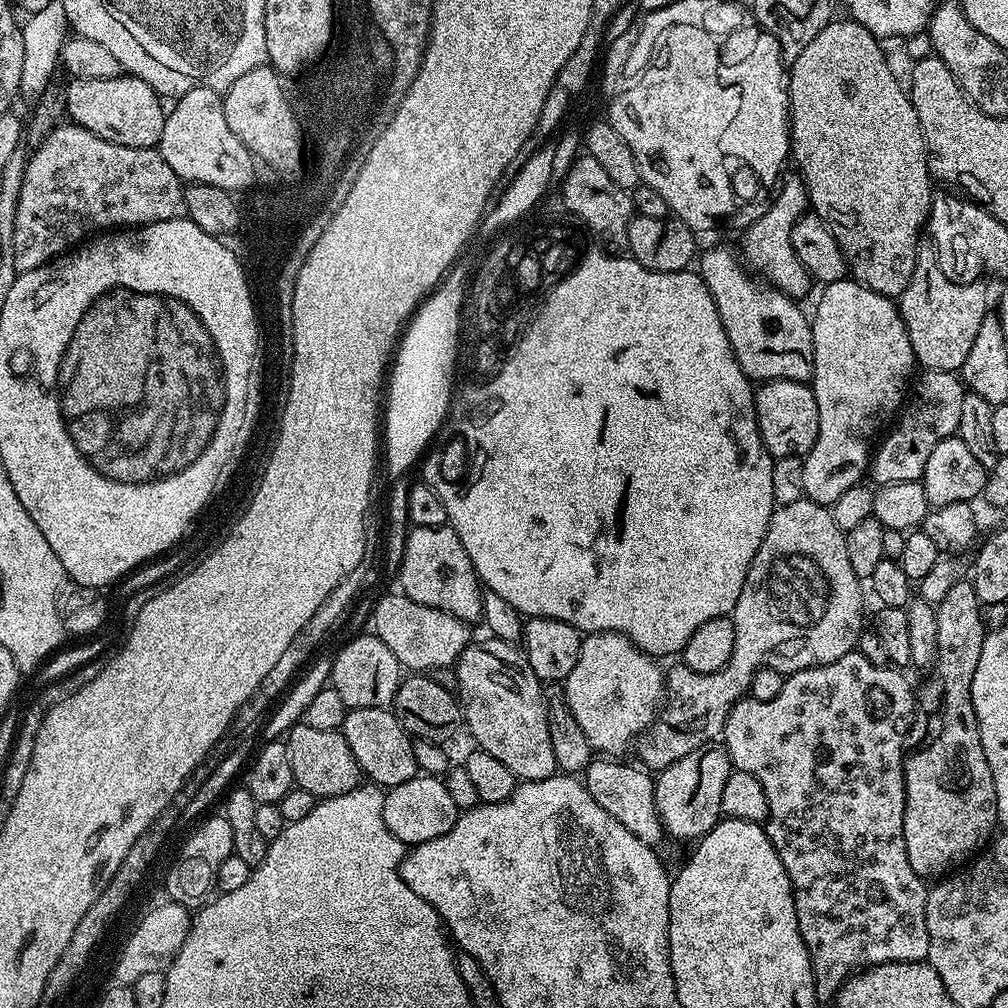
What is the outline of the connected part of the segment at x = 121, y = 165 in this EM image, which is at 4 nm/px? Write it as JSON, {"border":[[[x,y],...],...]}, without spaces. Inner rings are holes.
{"border":[[[58,123],[45,141],[27,157],[17,212],[14,214],[13,262],[17,273],[34,270],[55,260],[97,230],[116,230],[121,226],[143,226],[181,219],[186,213],[185,187],[185,181],[170,170],[166,158],[162,158],[156,148],[122,146],[77,124]]]}

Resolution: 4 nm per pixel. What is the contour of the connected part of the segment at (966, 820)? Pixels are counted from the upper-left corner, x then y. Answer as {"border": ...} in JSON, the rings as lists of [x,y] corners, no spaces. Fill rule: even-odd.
{"border":[[[964,578],[954,586],[950,586],[946,598],[942,598],[942,602],[935,605],[938,618],[936,659],[934,667],[927,673],[928,681],[918,688],[918,715],[915,717],[916,745],[913,748],[911,745],[904,754],[902,830],[906,838],[906,858],[910,862],[910,870],[914,870],[914,874],[918,874],[921,878],[929,878],[928,876],[940,878],[951,873],[959,865],[956,864],[959,860],[967,861],[998,828],[994,774],[990,770],[990,762],[986,762],[986,750],[982,750],[982,738],[978,734],[978,722],[972,701],[974,670],[978,670],[978,657],[982,655],[982,642],[986,635],[980,617],[980,605],[974,586]]]}

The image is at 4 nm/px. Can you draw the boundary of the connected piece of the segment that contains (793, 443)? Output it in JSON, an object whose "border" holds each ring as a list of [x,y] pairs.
{"border":[[[766,380],[755,389],[756,417],[764,448],[773,456],[803,458],[818,438],[818,402],[811,387],[798,380]]]}

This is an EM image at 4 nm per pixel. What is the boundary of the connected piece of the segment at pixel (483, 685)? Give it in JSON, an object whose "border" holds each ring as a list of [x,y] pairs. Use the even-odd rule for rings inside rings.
{"border":[[[487,638],[469,643],[454,668],[462,718],[475,744],[492,754],[521,781],[540,781],[557,773],[550,741],[547,701],[543,685],[523,651],[504,640]]]}

